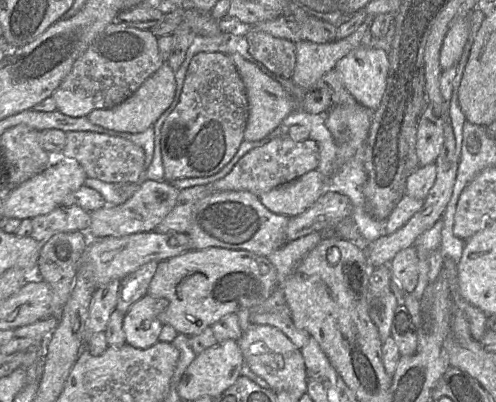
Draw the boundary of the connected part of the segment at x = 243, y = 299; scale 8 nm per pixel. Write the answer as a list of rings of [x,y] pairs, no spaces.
[[[209,247],[189,250],[159,262],[147,294],[168,301],[167,307],[159,315],[163,325],[172,326],[178,334],[194,336],[211,327],[225,315],[235,314],[242,309],[252,309],[260,305],[269,298],[276,286],[276,270],[267,257],[247,250]]]

